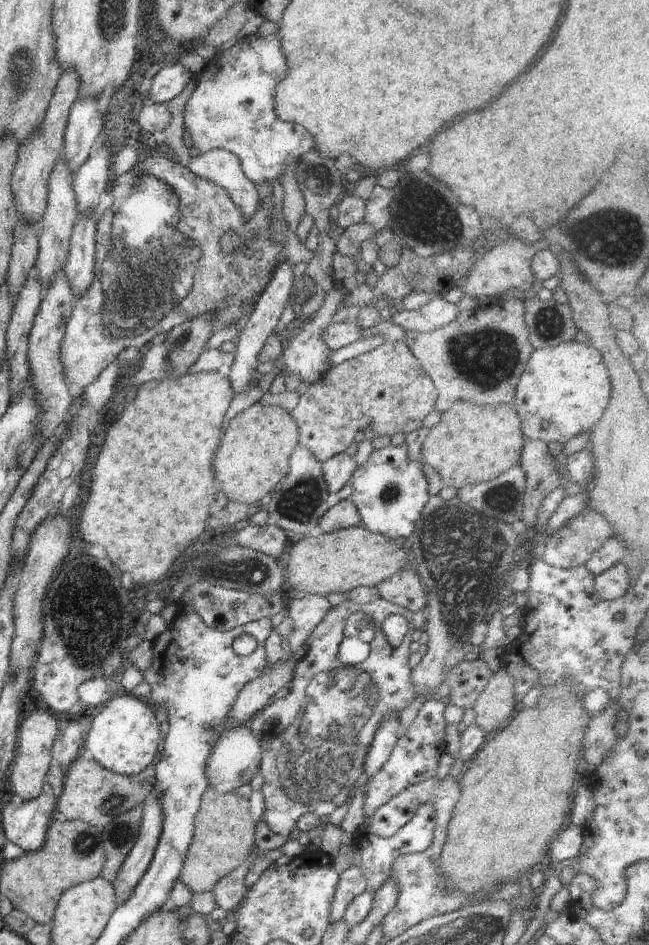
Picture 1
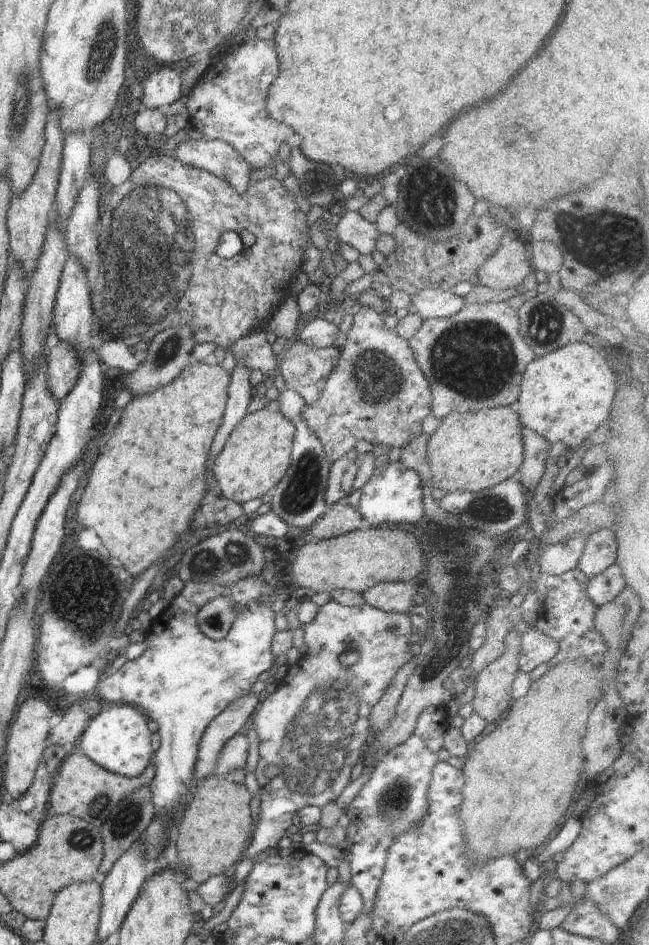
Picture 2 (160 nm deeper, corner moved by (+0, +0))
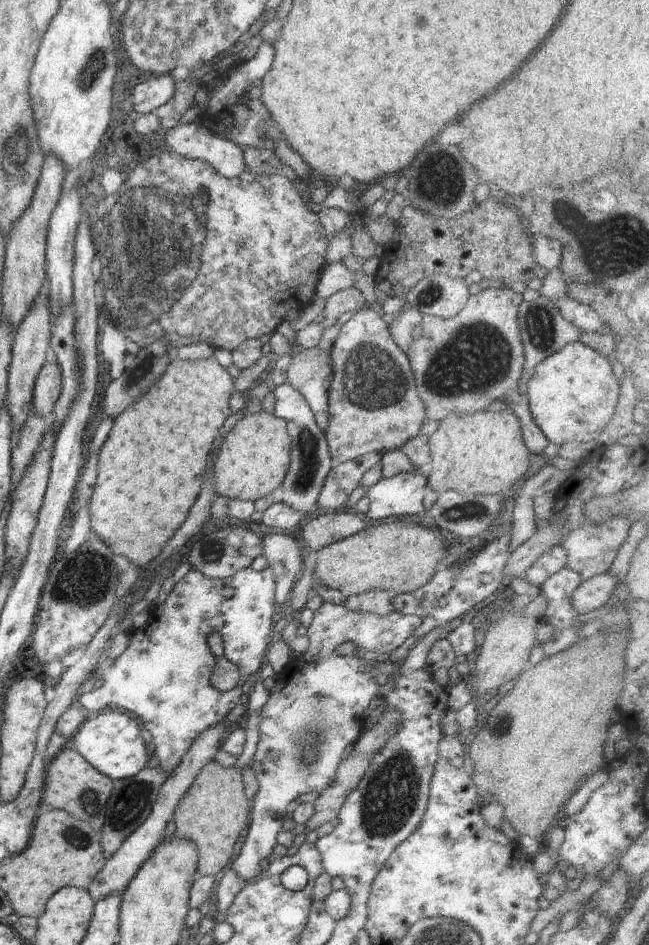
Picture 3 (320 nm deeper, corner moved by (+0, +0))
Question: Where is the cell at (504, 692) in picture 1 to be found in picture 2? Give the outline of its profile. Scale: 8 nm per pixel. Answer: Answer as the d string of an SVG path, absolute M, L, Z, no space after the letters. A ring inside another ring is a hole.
M515 629L508 632L504 637L504 652L481 670L475 680L474 697L470 703L473 712L487 722L499 720L513 702L510 692L520 671L521 636Z

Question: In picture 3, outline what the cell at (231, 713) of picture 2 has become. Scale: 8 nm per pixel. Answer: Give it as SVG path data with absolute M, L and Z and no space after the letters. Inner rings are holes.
M218 725L210 727L203 733L200 733L195 742L188 749L188 752L183 756L180 764L174 768L172 774L166 779L166 782L161 786L158 798L154 803L152 812L148 818L122 843L122 846L105 862L104 868L93 878L93 881L88 886L87 891L91 894L94 902L110 897L111 895L120 895L128 886L128 883L134 875L139 871L139 868L144 864L148 855L154 850L154 847L164 838L166 825L173 819L174 811L183 799L184 794L190 785L195 781L200 769L206 766L210 761L214 761L214 755L219 750L218 744L225 736L226 728L230 725Z

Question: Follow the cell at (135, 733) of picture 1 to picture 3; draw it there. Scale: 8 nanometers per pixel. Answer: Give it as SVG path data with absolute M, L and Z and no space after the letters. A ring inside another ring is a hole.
M113 710L97 714L80 725L73 736L74 749L78 751L96 770L113 781L128 778L139 773L151 757L145 742L140 736L139 721L130 714Z

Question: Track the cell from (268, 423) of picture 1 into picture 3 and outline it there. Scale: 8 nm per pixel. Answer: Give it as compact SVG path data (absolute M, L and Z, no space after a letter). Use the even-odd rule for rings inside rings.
M274 413L244 414L223 440L214 464L213 485L217 495L255 502L283 484L291 461L292 439L287 424Z

